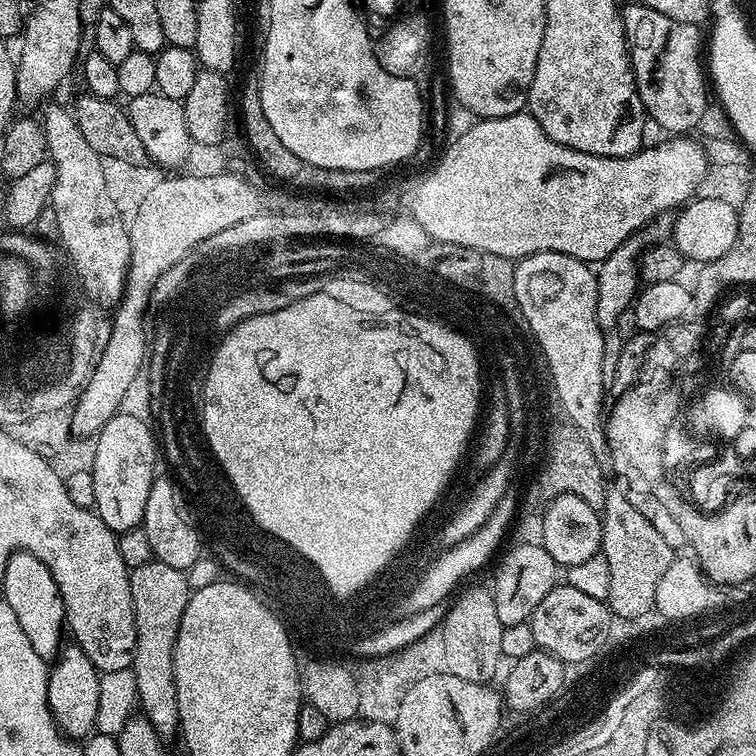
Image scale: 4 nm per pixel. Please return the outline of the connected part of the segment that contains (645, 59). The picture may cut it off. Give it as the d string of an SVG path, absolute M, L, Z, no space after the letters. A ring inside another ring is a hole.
M638 2L625 7L622 15L632 73L647 119L672 132L668 134L691 133L688 131L698 127L704 116L708 96L710 100L710 84L703 63L688 64L688 60L684 60L684 56L688 56L688 48L680 44L680 36L688 36L688 32L684 32L684 28L676 28L676 22L666 18L666 14L658 14ZM660 48L664 48L664 64L660 64ZM672 52L676 52L676 64L672 64Z

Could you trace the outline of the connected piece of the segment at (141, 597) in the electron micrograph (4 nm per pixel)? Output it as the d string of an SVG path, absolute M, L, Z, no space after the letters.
M155 558L131 569L128 574L136 627L136 653L131 669L137 683L138 708L161 738L175 737L180 730L178 686L174 682L174 646L182 626L182 614L186 614L188 605L188 578L182 570L174 570L174 566L166 566L166 562Z

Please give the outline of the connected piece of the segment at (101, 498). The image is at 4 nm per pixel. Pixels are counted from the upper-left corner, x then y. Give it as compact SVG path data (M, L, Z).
M117 414L98 433L97 453L91 468L96 503L94 511L102 518L102 522L106 522L108 529L117 534L143 525L146 498L150 498L150 486L158 475L158 440L156 444L148 424L147 419Z

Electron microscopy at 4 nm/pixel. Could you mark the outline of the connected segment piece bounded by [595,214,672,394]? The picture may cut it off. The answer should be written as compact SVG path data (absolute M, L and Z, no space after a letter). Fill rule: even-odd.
M669 215L657 217L652 224L641 232L636 232L622 244L618 249L609 252L607 258L599 263L597 267L598 284L598 306L595 308L595 316L598 318L599 326L605 331L604 346L602 354L602 388L605 393L617 391L615 380L618 371L619 355L624 349L624 338L615 332L617 320L622 313L629 311L638 294L640 286L638 262L639 256L645 248L663 243L671 235L672 220Z

